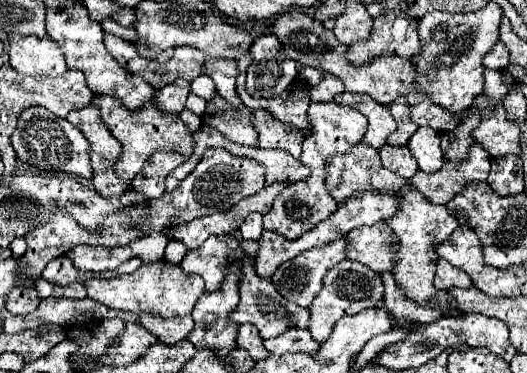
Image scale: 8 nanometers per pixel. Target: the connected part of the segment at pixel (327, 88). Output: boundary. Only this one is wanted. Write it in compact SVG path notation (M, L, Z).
M323 73L323 79L317 87L309 87L309 99L311 103L327 103L333 101L333 97L345 91L345 85L329 73Z

